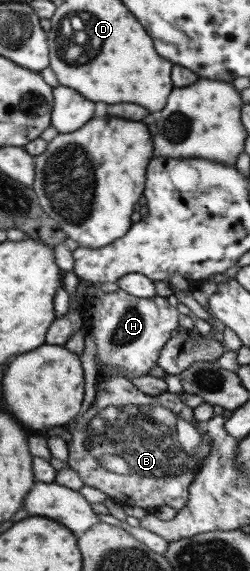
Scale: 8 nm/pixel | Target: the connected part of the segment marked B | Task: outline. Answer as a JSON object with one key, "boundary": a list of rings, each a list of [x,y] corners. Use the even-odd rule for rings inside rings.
{"boundary":[[[111,376],[100,379],[95,384],[96,395],[88,410],[78,418],[77,422],[70,422],[67,426],[72,434],[72,439],[67,442],[69,462],[68,467],[75,470],[82,477],[82,482],[86,486],[98,488],[105,492],[116,502],[122,505],[137,506],[145,509],[154,509],[160,506],[171,506],[179,511],[189,499],[188,488],[193,481],[194,473],[201,467],[202,461],[206,455],[210,454],[211,438],[205,431],[203,423],[198,422],[193,415],[193,408],[187,406],[180,399],[180,394],[164,391],[159,395],[148,395],[140,391],[129,379],[124,376]]]}

